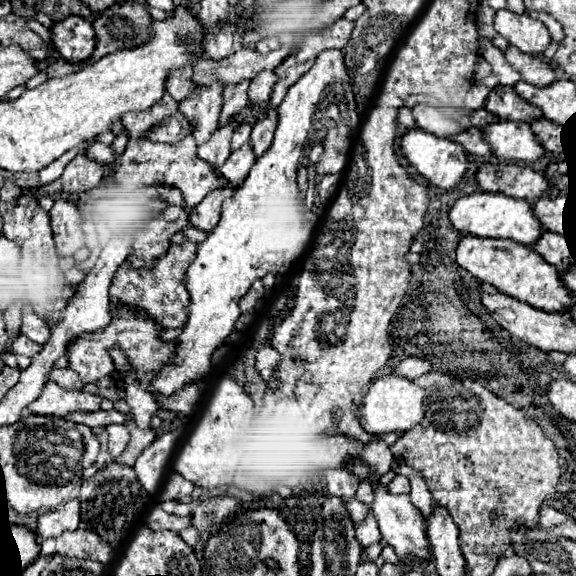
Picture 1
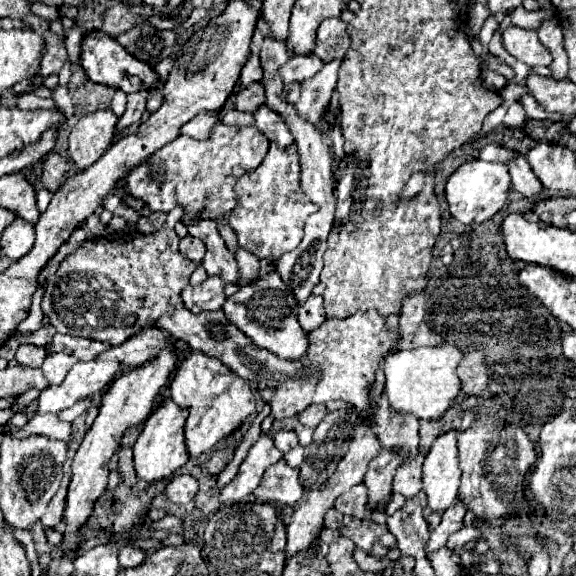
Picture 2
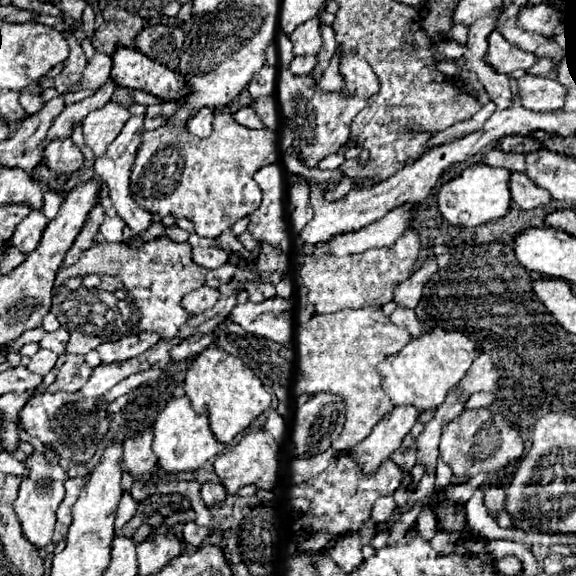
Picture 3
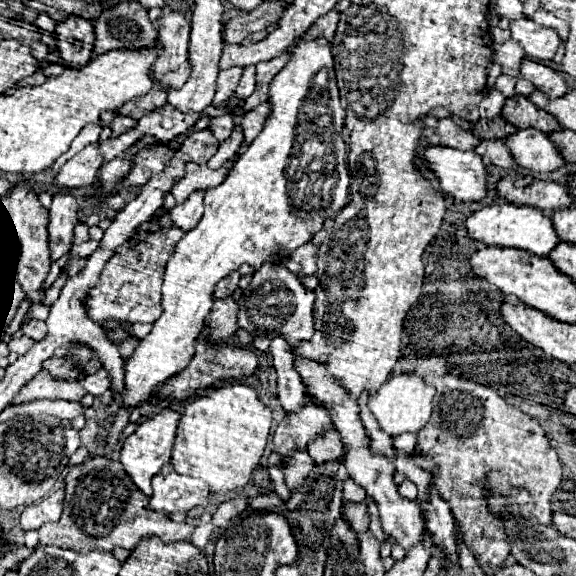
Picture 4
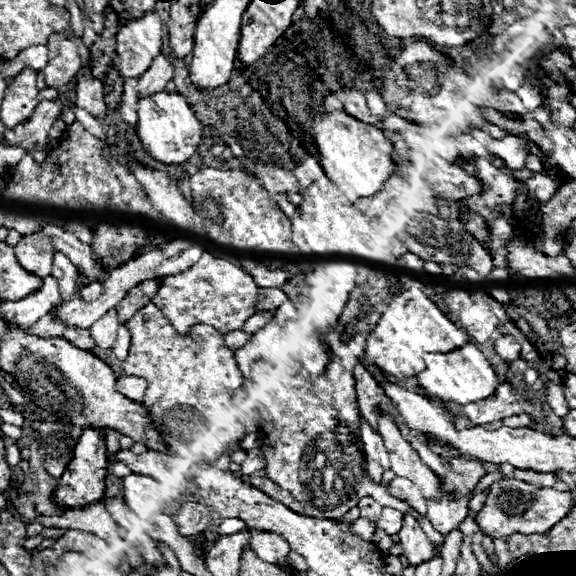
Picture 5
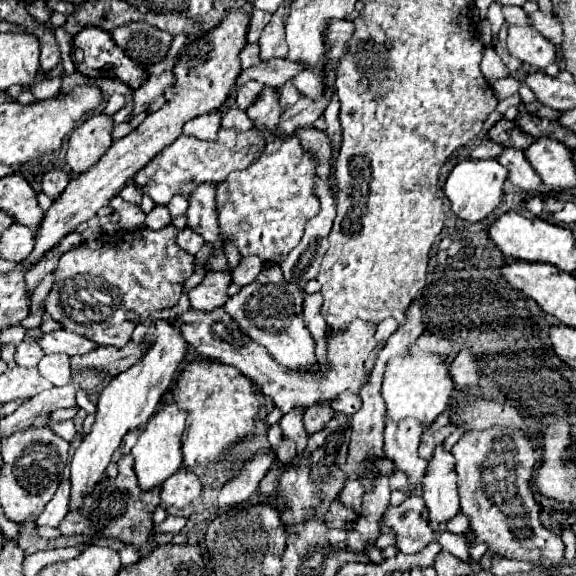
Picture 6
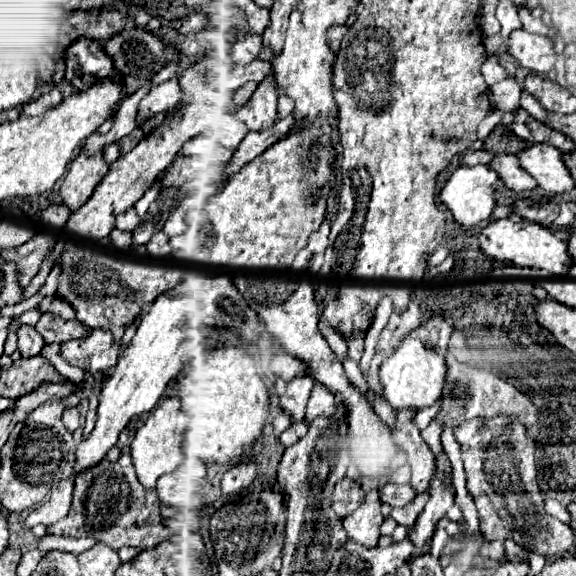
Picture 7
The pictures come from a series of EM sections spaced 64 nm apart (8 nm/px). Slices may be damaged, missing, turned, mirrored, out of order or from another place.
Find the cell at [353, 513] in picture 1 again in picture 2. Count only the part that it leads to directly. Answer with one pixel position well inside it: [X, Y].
[333, 519]

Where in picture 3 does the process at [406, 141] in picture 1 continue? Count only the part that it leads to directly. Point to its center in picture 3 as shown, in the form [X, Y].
[480, 193]

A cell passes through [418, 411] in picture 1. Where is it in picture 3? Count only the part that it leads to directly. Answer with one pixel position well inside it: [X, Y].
[421, 375]

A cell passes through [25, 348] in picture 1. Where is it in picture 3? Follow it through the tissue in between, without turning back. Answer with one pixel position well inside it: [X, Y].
[42, 364]

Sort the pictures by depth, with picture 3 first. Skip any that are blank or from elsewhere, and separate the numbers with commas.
3, 5, 2, 6, 7, 4, 1

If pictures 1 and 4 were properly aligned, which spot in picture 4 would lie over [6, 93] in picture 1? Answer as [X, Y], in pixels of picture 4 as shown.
[3, 91]

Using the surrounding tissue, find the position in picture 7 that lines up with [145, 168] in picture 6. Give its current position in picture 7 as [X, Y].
[142, 192]

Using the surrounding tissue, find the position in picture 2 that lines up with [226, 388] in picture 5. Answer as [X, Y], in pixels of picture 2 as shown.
[182, 215]

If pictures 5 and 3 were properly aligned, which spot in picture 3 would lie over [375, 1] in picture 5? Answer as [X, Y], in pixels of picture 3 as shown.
[570, 412]

